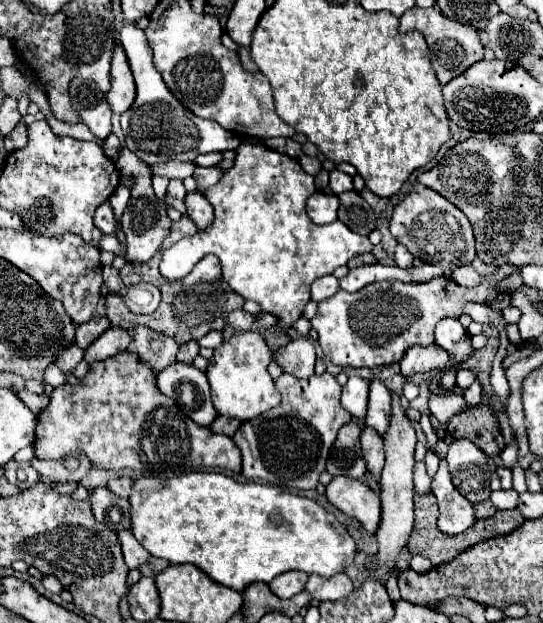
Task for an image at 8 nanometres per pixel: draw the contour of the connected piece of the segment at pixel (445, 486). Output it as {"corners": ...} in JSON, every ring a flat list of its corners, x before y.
{"corners":[[444,459,440,461,438,473,432,479,432,493,436,493,438,499,438,529,442,533,460,535,476,523,474,503,470,503,468,499,464,499,464,495,460,495,460,491,456,491]]}

